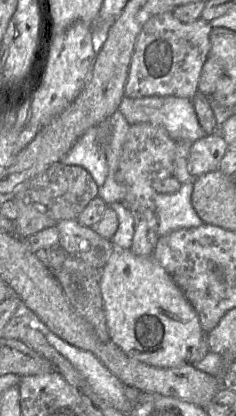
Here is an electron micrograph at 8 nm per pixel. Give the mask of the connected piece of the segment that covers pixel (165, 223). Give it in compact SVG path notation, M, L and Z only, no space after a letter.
M186 182L181 184L180 189L172 194L156 193L155 206L158 218L158 235L164 236L172 231L179 229L195 228L203 224L195 212L191 203L191 194L193 190L193 183Z

